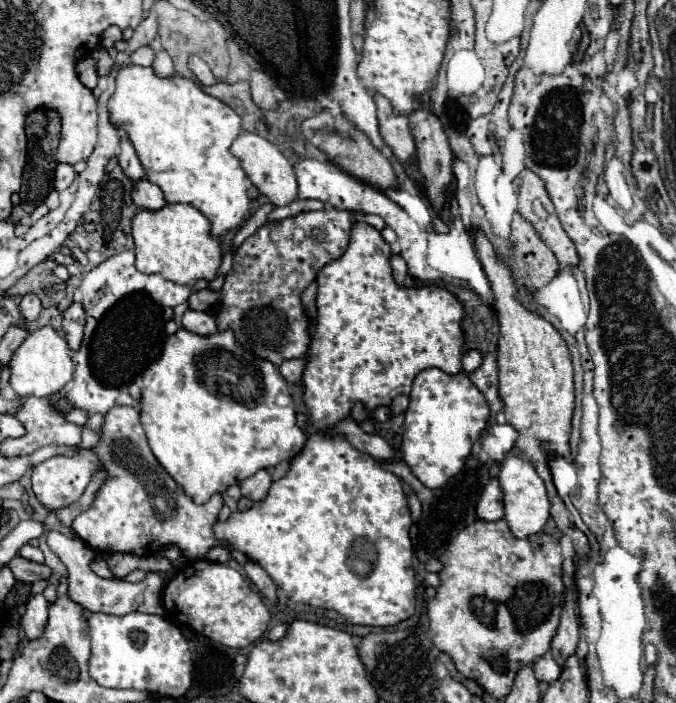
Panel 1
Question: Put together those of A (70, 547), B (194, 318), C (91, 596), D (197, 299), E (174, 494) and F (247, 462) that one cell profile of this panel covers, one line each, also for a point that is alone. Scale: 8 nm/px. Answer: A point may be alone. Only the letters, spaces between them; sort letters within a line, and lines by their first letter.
A C
B
D
E
F

